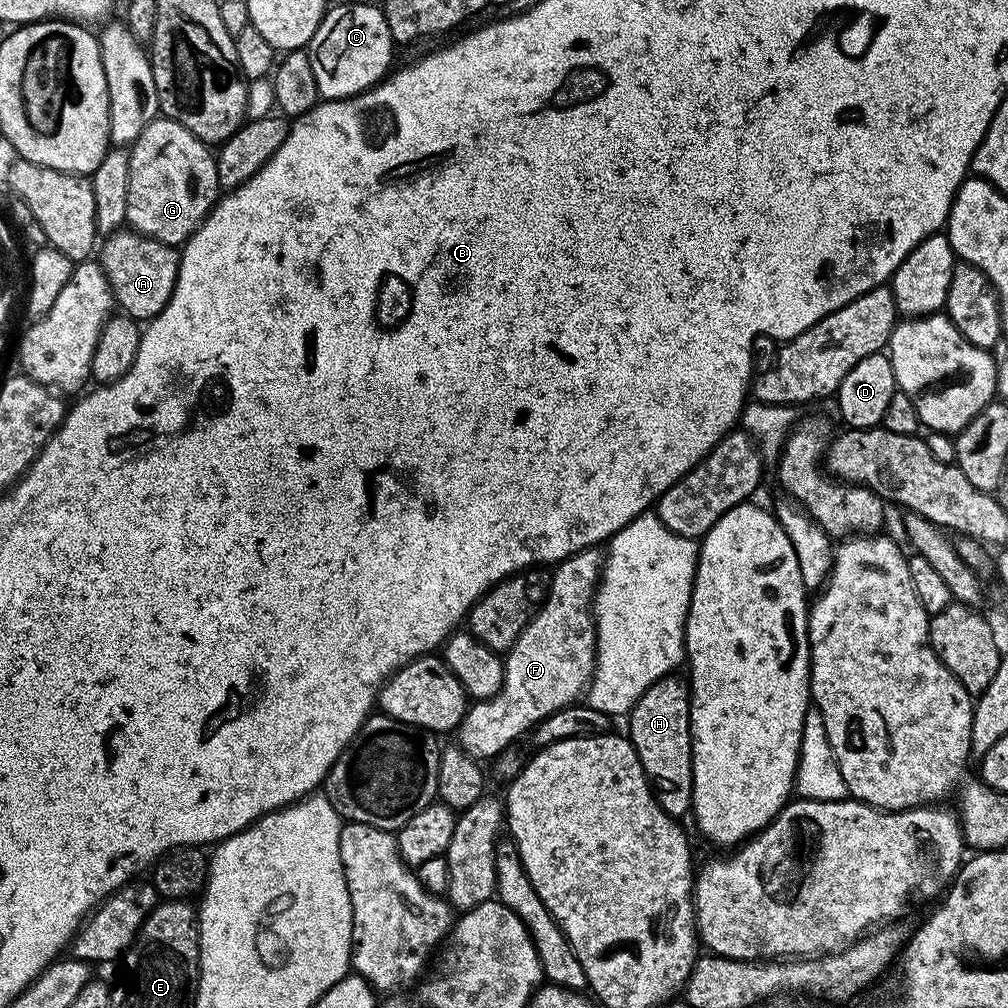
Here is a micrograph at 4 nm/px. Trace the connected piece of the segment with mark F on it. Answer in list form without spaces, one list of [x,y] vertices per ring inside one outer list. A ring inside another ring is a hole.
[[[599,547],[587,548],[578,554],[568,556],[561,560],[559,564],[555,565],[552,576],[552,585],[548,588],[548,597],[544,600],[544,609],[537,611],[535,615],[528,621],[528,625],[522,630],[522,634],[514,642],[514,646],[508,649],[506,655],[503,657],[504,661],[504,685],[499,688],[496,695],[490,697],[488,700],[477,700],[465,712],[459,728],[456,729],[454,736],[458,738],[458,747],[466,754],[470,754],[476,760],[481,762],[491,761],[493,758],[500,755],[501,752],[513,747],[517,743],[516,739],[523,734],[524,731],[535,729],[536,725],[541,720],[546,719],[550,714],[554,714],[559,708],[566,708],[570,704],[575,704],[585,695],[586,689],[592,683],[592,674],[596,670],[596,621],[592,610],[592,602],[596,599],[596,585],[600,583],[600,569],[604,567],[604,556]]]

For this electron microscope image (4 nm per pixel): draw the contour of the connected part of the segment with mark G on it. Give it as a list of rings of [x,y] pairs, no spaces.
[[[155,118],[150,121],[142,132],[138,134],[136,140],[131,143],[128,157],[130,158],[130,194],[126,201],[127,227],[143,236],[149,236],[150,239],[156,239],[160,243],[175,246],[183,245],[184,241],[187,240],[197,228],[199,228],[201,220],[212,211],[213,204],[216,203],[222,192],[219,184],[218,170],[216,169],[216,157],[213,149],[205,144],[203,140],[198,139],[194,134],[190,134],[190,130],[186,130],[186,126],[182,126],[178,121],[167,118]]]

